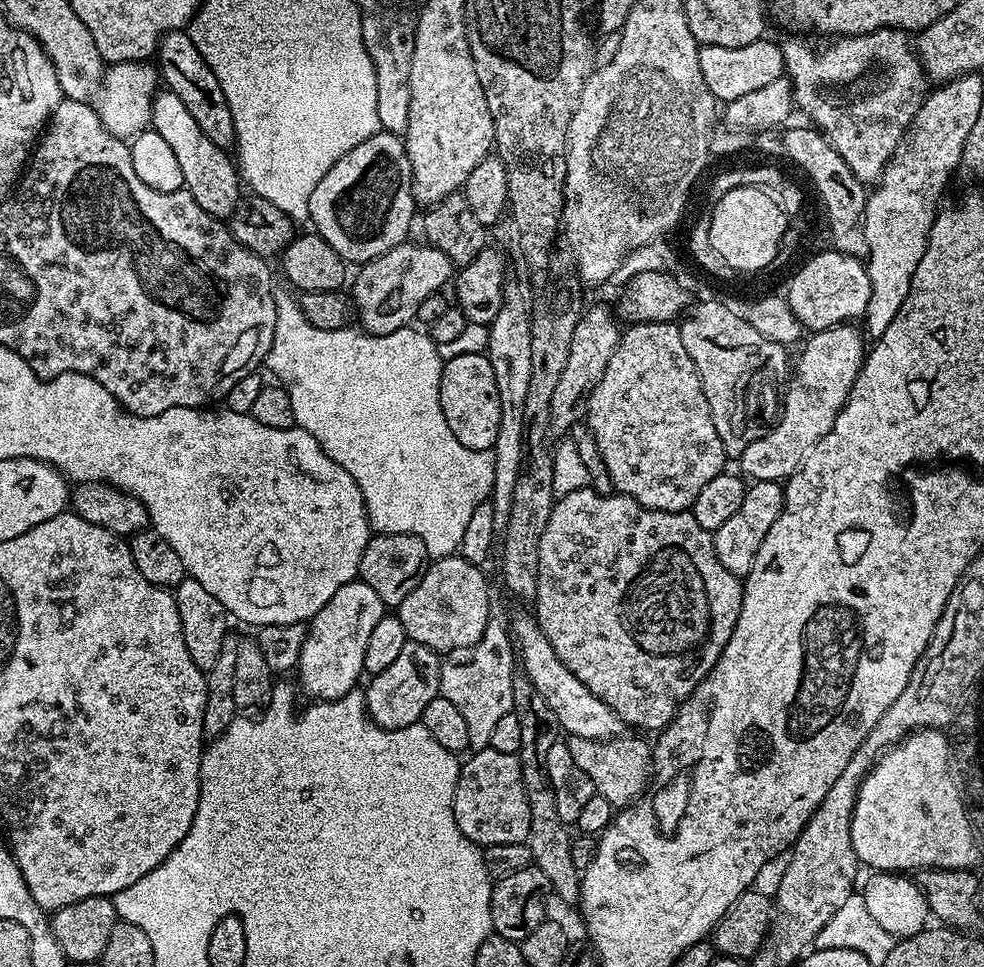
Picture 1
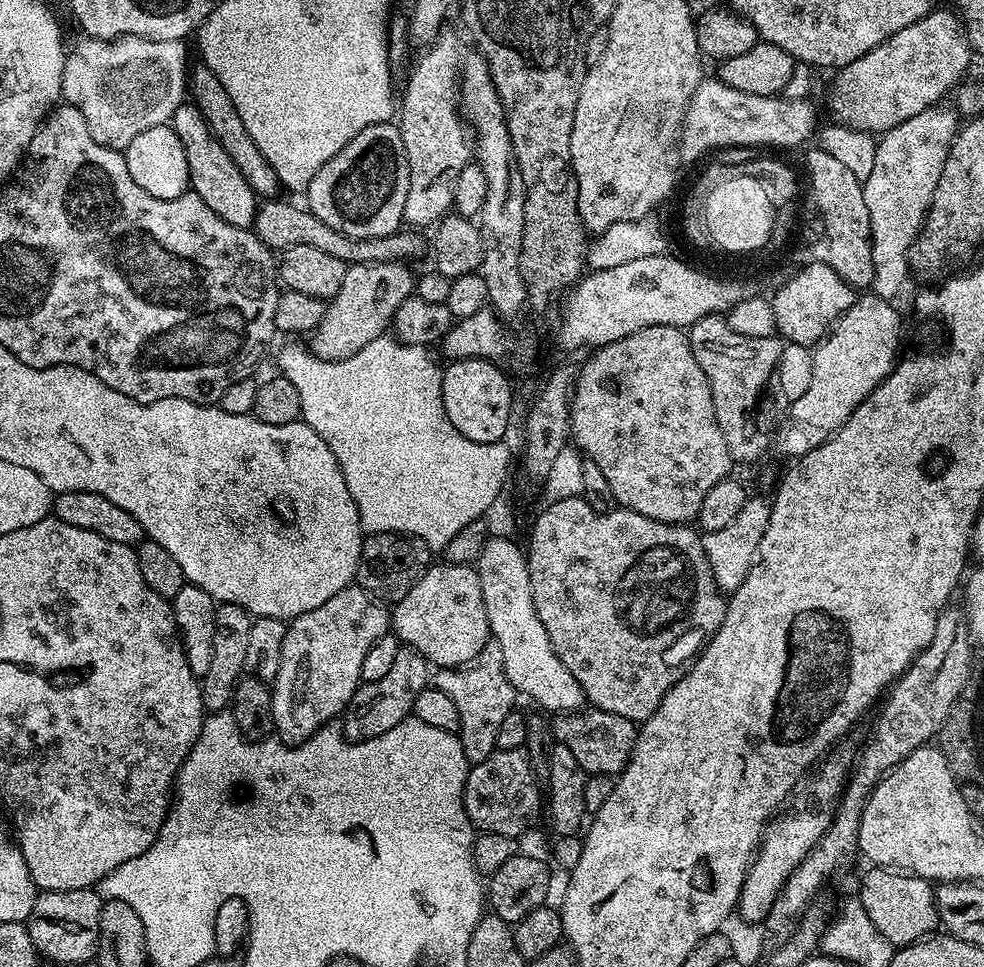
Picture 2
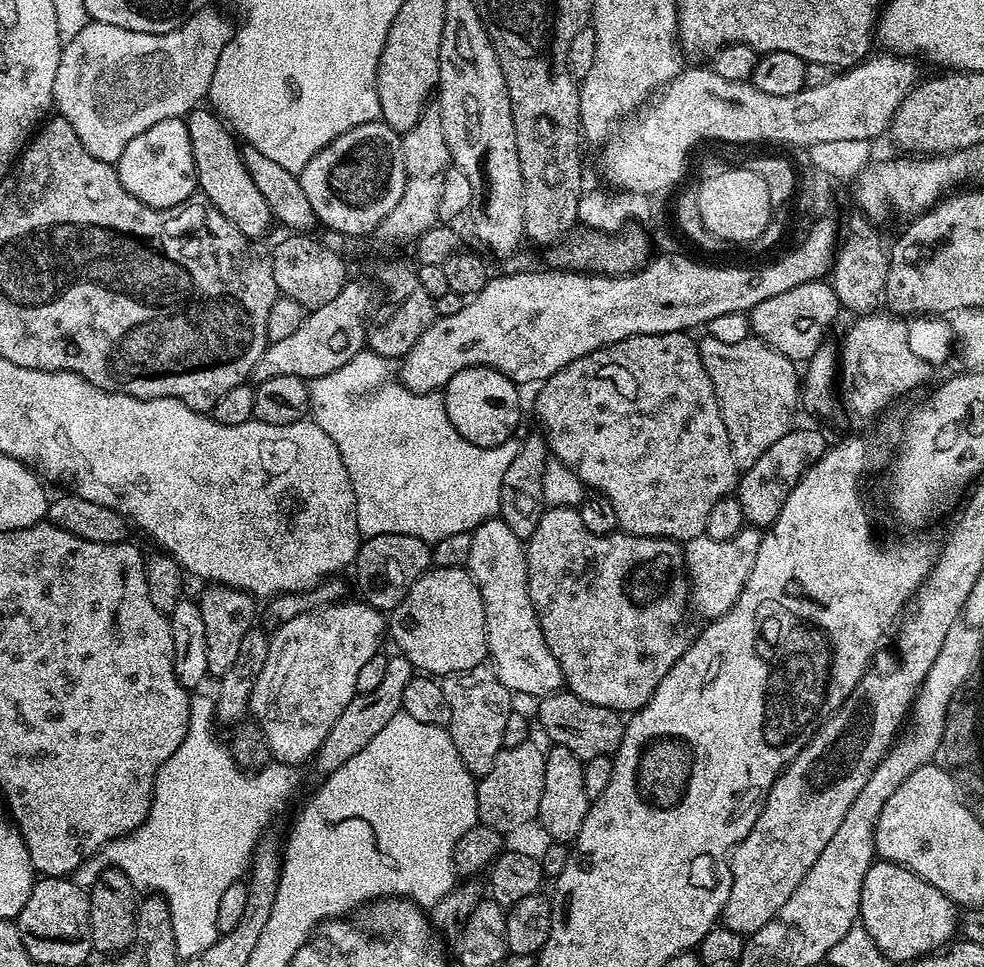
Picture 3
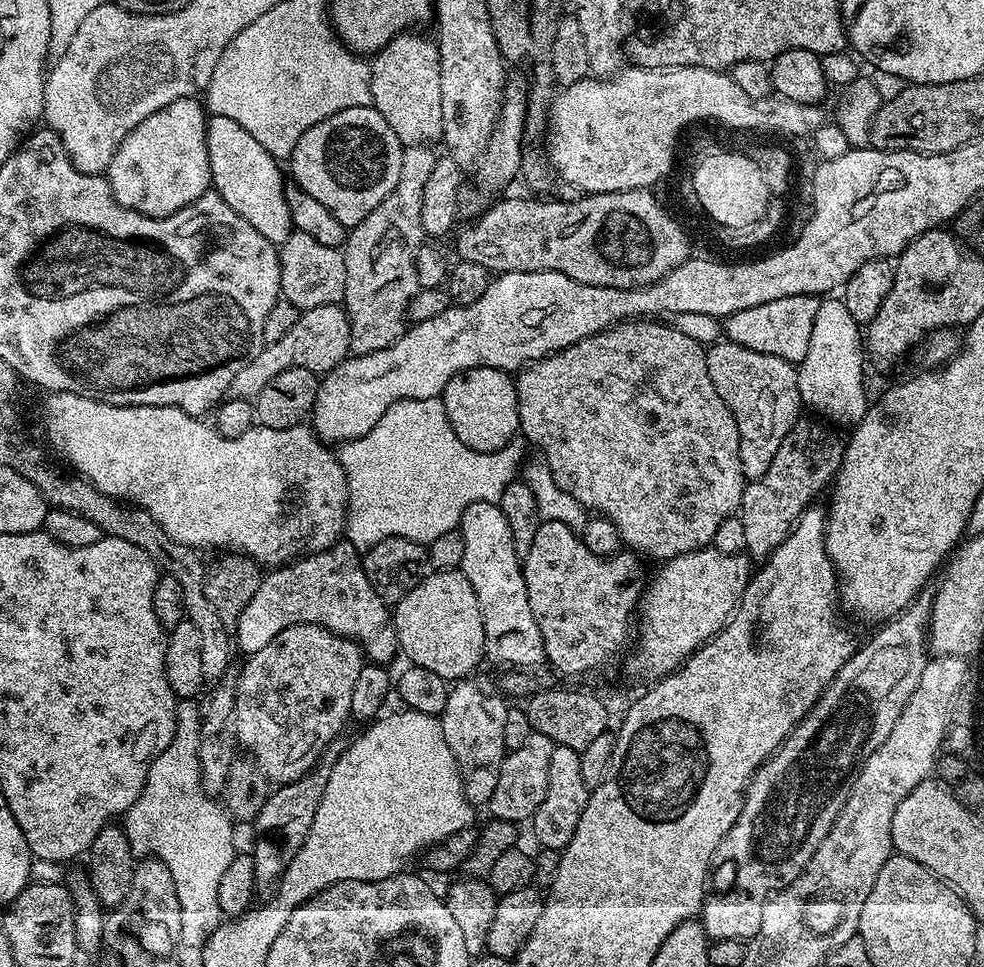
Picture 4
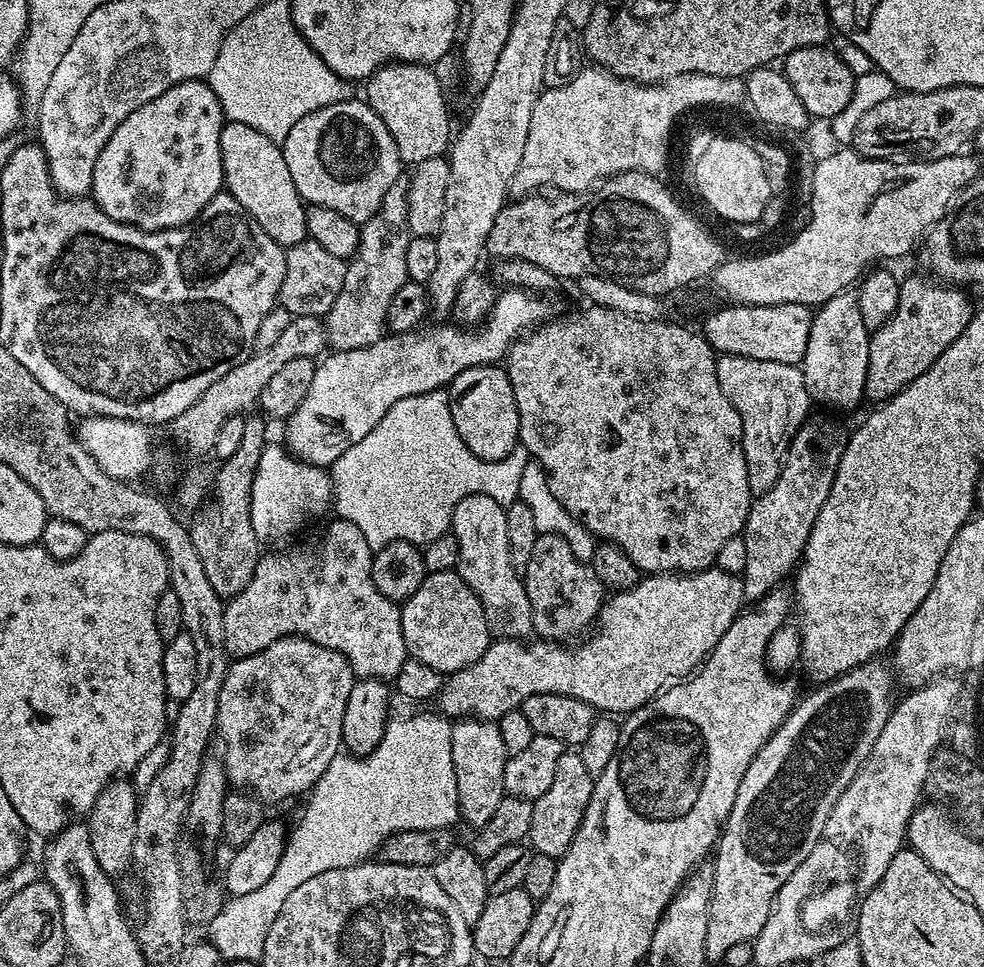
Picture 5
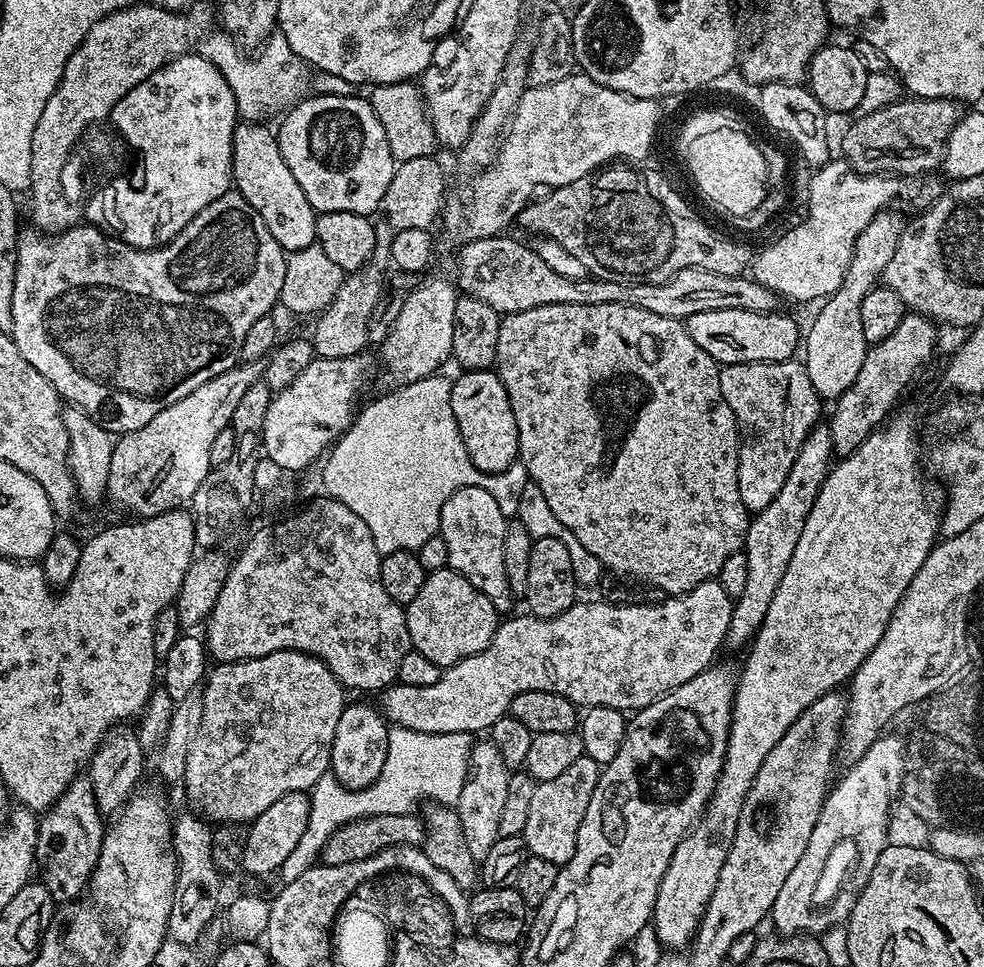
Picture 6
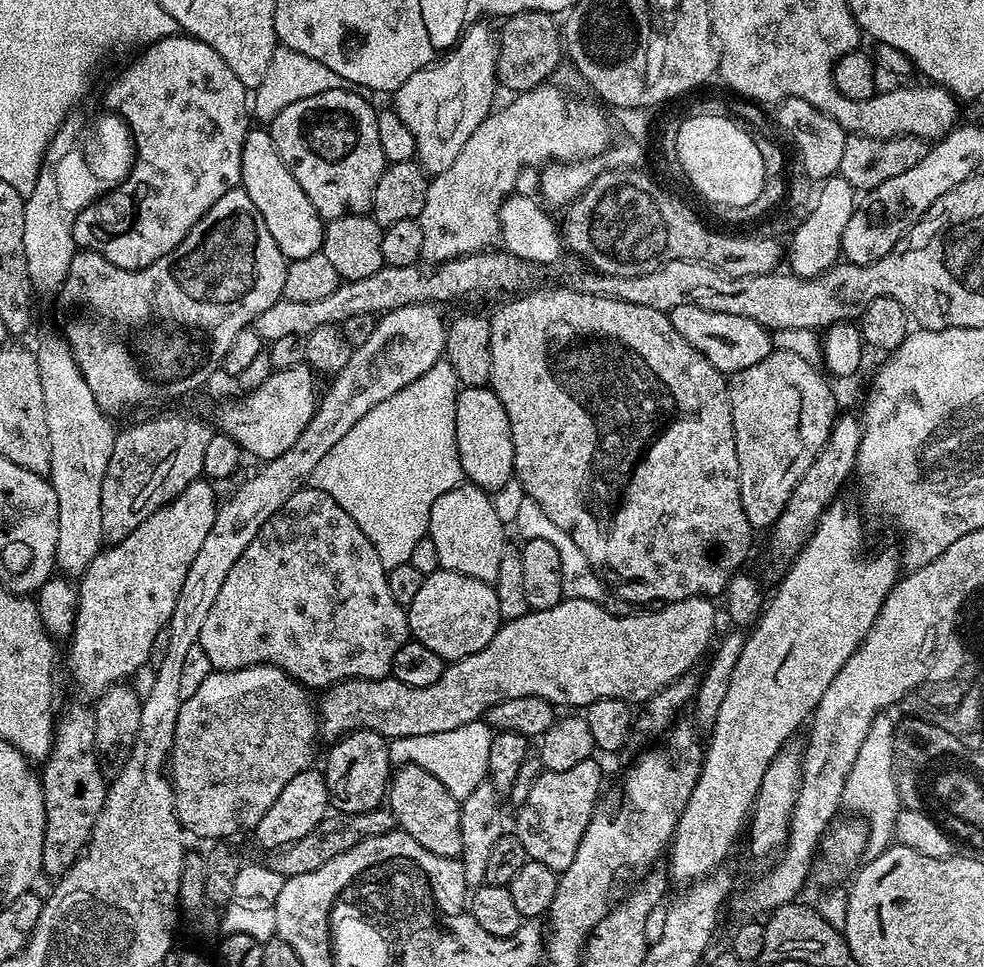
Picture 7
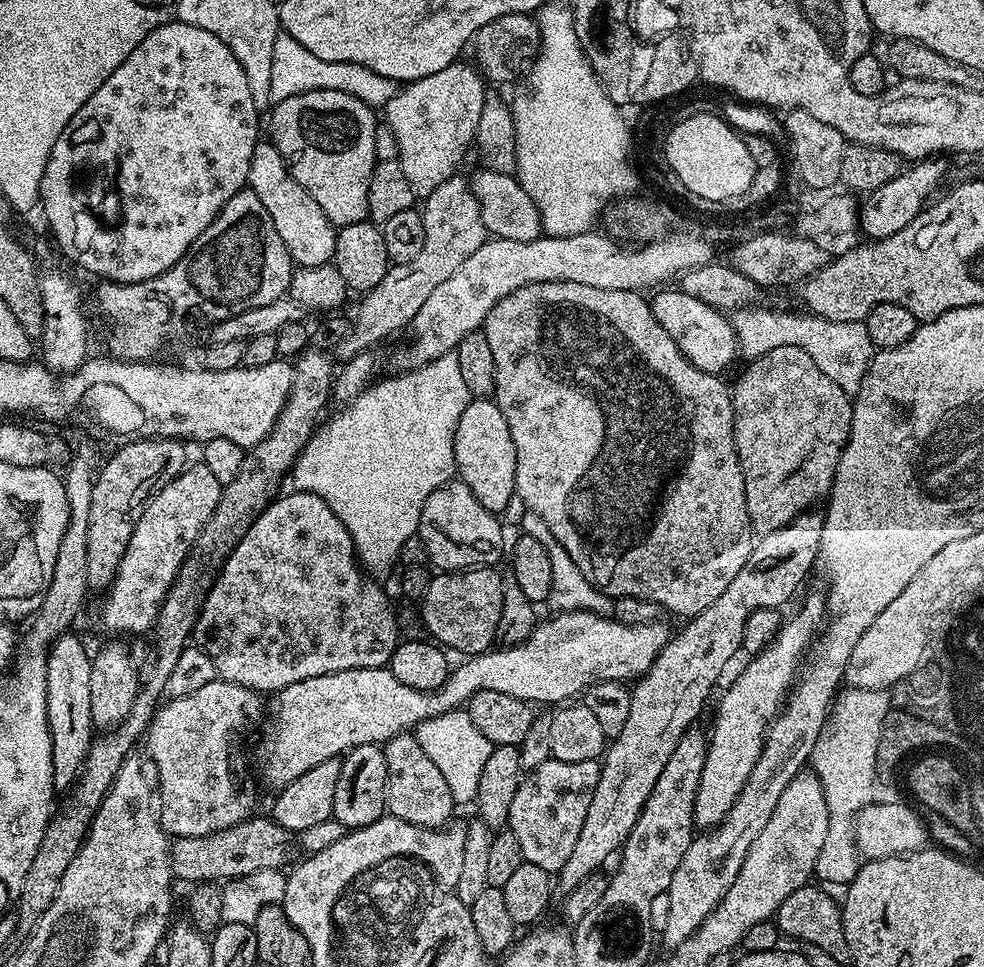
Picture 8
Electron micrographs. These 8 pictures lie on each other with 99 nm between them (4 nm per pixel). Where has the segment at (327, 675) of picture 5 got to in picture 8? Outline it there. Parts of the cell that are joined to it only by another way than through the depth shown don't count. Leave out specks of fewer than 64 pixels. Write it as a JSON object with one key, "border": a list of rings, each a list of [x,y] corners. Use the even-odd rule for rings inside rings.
{"border":[[[217,678],[194,694],[174,696],[167,702],[161,703],[152,717],[146,738],[148,752],[160,771],[158,815],[165,832],[172,838],[205,836],[249,819],[253,815],[252,807],[255,806],[256,800],[252,797],[250,789],[236,784],[236,776],[232,773],[232,743],[247,724],[252,724],[260,715],[265,715],[266,704],[261,693],[253,688],[238,686]]]}

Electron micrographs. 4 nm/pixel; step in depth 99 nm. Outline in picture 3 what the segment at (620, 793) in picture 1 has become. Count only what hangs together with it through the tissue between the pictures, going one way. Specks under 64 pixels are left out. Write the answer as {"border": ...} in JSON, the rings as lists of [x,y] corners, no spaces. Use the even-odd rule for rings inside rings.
{"border":[[[567,690],[551,692],[537,704],[540,705],[536,708],[536,720],[541,730],[555,747],[570,750],[579,760],[587,762],[599,756],[612,756],[622,742],[625,721],[621,713],[606,706],[594,706]]]}

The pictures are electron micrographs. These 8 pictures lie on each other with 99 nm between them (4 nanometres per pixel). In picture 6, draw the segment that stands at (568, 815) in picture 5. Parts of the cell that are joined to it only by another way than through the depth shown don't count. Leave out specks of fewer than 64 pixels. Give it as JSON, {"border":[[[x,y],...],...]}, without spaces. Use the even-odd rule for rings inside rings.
{"border":[[[584,755],[563,774],[558,774],[558,778],[537,783],[523,832],[531,855],[559,865],[574,858],[574,846],[578,846],[578,826],[582,826],[582,817],[586,815],[586,806],[590,806],[590,797],[594,794],[594,786],[598,786],[601,771],[602,765]]]}

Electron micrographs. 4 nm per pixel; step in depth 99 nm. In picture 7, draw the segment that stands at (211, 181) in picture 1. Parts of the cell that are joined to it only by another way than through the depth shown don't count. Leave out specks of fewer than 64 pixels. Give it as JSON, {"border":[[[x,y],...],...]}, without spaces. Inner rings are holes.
{"border":[[[252,126],[248,129],[242,142],[239,187],[250,194],[250,202],[258,206],[258,214],[262,214],[266,230],[270,230],[274,242],[278,242],[278,250],[282,250],[285,260],[310,258],[310,254],[323,249],[325,221],[318,210],[314,210],[314,202],[306,198],[306,190],[302,190],[294,174],[290,174],[286,162],[282,162],[282,154],[278,154],[278,146],[274,146],[274,138],[267,127]]]}

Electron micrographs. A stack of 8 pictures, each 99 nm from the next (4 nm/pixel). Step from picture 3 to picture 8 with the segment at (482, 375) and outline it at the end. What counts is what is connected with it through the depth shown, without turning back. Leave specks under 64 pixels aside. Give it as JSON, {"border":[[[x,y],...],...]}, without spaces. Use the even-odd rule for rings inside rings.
{"border":[[[469,399],[466,410],[462,410],[462,414],[458,418],[458,426],[456,427],[456,433],[454,434],[454,458],[456,459],[456,476],[466,486],[470,486],[470,491],[473,492],[474,498],[478,498],[478,502],[482,502],[482,506],[486,506],[486,510],[502,514],[506,510],[510,498],[516,495],[516,455],[514,454],[514,438],[510,438],[510,426],[506,426],[506,418],[502,418],[502,410],[498,410],[495,399]]]}

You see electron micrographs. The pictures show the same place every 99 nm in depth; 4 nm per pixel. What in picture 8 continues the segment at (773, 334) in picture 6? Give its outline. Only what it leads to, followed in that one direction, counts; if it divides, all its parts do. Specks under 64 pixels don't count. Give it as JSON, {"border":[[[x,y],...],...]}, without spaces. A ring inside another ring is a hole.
{"border":[[[676,286],[665,287],[656,294],[650,300],[652,313],[654,318],[658,318],[658,326],[670,334],[674,346],[678,346],[685,358],[698,366],[698,370],[706,370],[706,374],[715,376],[724,374],[731,366],[732,359],[738,356],[736,331],[732,329],[731,319],[721,309],[706,306],[706,302],[681,292]]]}

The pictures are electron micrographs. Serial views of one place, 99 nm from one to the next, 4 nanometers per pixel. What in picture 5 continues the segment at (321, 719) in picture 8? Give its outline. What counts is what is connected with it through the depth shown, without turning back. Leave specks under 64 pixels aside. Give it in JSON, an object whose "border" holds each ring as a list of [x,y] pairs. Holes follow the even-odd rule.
{"border":[[[715,566],[703,568],[700,572],[645,575],[640,583],[632,587],[631,592],[618,592],[607,597],[594,631],[584,638],[589,640],[581,639],[577,648],[568,648],[572,646],[539,638],[527,642],[493,639],[486,654],[482,654],[478,662],[451,673],[445,679],[438,697],[439,711],[449,718],[498,722],[502,714],[519,708],[523,700],[530,698],[530,694],[566,694],[570,698],[582,698],[582,702],[600,714],[633,712],[668,685],[692,675],[718,644],[722,634],[730,630],[745,604],[741,577]]]}

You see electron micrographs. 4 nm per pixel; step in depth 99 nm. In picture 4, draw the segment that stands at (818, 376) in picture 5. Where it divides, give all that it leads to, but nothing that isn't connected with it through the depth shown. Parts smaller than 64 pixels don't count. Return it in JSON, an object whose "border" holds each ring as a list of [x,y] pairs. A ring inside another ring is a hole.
{"border":[[[828,296],[819,304],[817,317],[814,318],[813,333],[810,334],[810,345],[806,352],[806,358],[797,365],[798,388],[801,403],[824,417],[829,423],[839,426],[842,424],[846,428],[860,424],[862,418],[868,411],[869,399],[864,392],[864,338],[862,330],[857,321],[851,317],[841,299]]]}

